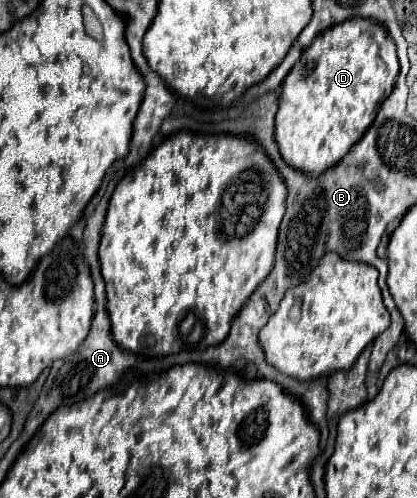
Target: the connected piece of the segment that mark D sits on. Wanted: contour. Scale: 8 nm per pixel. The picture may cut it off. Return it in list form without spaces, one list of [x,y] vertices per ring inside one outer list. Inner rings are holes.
[[[350,18],[318,34],[304,50],[302,58],[294,64],[288,78],[282,82],[280,110],[276,114],[276,144],[282,158],[296,170],[314,176],[342,160],[350,146],[362,138],[366,128],[372,124],[380,104],[390,96],[398,70],[396,44],[380,22],[368,18]]]

